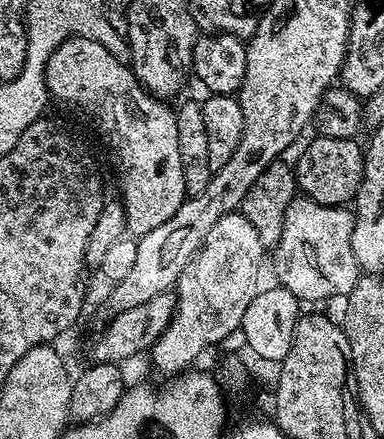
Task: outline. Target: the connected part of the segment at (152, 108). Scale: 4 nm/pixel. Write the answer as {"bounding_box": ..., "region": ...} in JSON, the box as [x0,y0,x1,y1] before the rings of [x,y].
{"bounding_box":[46,36,186,238],"region":[[[83,36],[65,40],[48,58],[46,89],[55,101],[67,104],[90,119],[90,124],[106,139],[114,168],[118,171],[118,184],[122,187],[120,199],[126,211],[126,231],[137,238],[148,234],[150,228],[168,222],[186,199],[184,170],[180,166],[180,138],[176,134],[175,109],[167,101],[146,91],[136,77],[130,64],[122,64],[100,42]]]}

